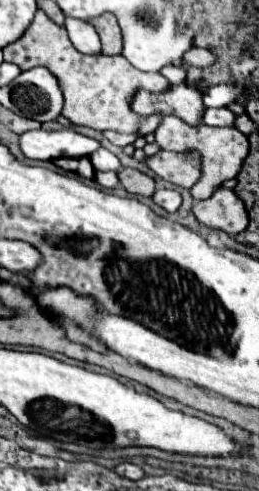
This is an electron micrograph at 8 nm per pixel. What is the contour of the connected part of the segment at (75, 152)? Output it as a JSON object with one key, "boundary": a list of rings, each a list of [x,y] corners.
{"boundary":[[[73,129],[25,131],[19,145],[25,157],[41,161],[53,161],[57,157],[89,157],[101,147],[99,141],[75,133]]]}

